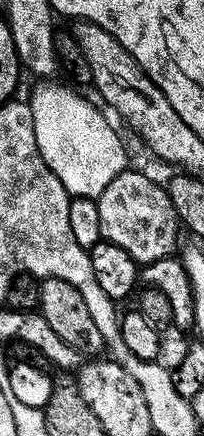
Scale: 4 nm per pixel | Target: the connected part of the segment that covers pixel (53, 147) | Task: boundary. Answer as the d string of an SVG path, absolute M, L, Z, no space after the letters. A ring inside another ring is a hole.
M49 79L42 80L27 97L39 155L43 155L47 167L51 167L59 183L63 183L70 198L95 199L103 187L127 167L125 145L112 123L87 98L80 97L68 84L53 83Z

